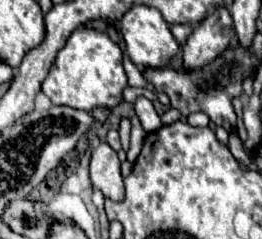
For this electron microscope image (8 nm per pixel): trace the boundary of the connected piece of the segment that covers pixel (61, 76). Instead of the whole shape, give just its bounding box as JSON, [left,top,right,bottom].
[43,25,127,110]

